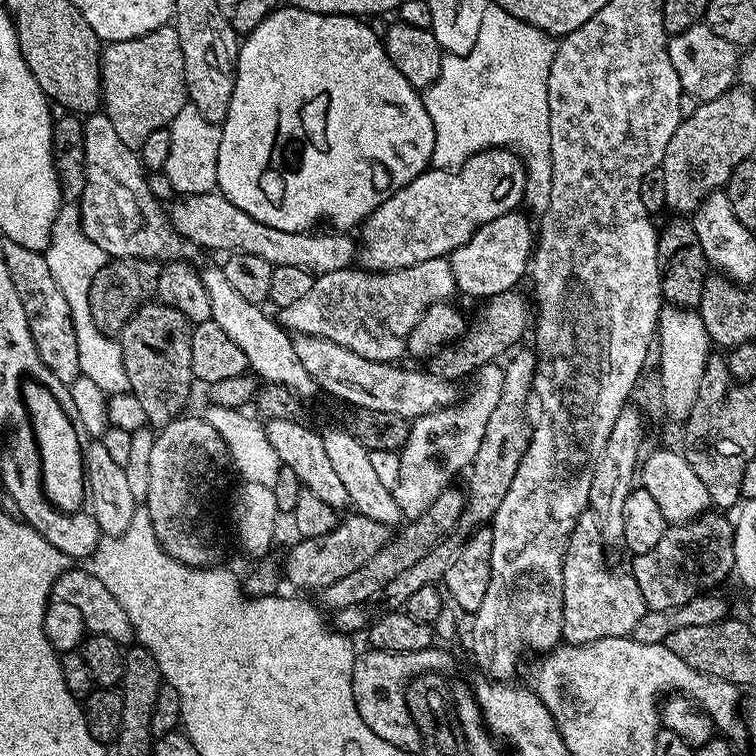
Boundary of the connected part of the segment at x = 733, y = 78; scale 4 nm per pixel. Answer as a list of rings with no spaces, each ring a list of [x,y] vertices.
[[[703,22],[675,33],[668,41],[668,53],[674,70],[678,70],[681,89],[697,102],[718,98],[737,83],[741,58],[737,45],[714,34]]]

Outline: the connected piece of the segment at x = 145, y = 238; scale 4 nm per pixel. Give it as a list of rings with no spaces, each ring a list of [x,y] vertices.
[[[103,110],[91,113],[84,120],[84,153],[86,186],[78,205],[86,238],[100,246],[110,258],[129,256],[157,262],[181,259],[185,255],[185,239],[176,232],[165,205],[152,193],[137,149],[126,146],[126,142],[118,138]]]

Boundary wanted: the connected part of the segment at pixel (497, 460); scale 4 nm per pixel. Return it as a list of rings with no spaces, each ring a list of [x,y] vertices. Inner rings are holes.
[[[521,347],[513,351],[507,357],[508,364],[504,369],[504,386],[498,406],[494,408],[493,414],[486,425],[486,434],[482,437],[482,444],[478,454],[474,456],[468,476],[467,496],[462,510],[462,518],[454,532],[451,532],[445,540],[438,542],[430,554],[418,558],[414,566],[402,570],[390,586],[386,586],[382,593],[383,599],[388,599],[392,606],[402,606],[415,594],[421,586],[439,585],[443,581],[446,570],[450,570],[450,562],[458,558],[458,550],[463,546],[465,540],[478,528],[491,525],[498,506],[502,506],[502,498],[506,498],[506,490],[510,490],[510,482],[514,482],[514,474],[528,449],[529,429],[524,429],[524,403],[530,400],[530,389],[532,386],[532,375],[536,373],[536,361],[538,359],[531,347]]]

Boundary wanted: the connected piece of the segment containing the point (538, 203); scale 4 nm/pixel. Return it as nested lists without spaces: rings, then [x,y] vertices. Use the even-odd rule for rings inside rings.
[[[494,2],[482,14],[482,27],[478,29],[478,42],[465,56],[445,55],[442,70],[429,88],[423,89],[424,105],[434,126],[434,150],[431,167],[436,170],[455,170],[474,154],[488,148],[511,148],[528,169],[524,187],[524,204],[541,216],[550,204],[552,185],[552,151],[550,150],[550,102],[548,79],[550,62],[556,53],[557,41],[541,28],[530,26],[514,14],[502,10]]]

